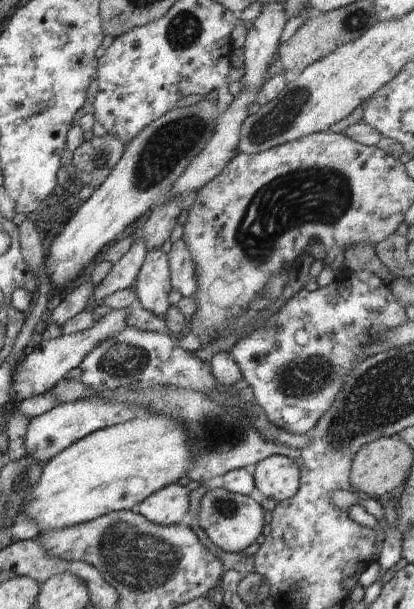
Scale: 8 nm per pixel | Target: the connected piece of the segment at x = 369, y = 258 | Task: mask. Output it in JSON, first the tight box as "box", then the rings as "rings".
{"box":[344,245,394,284],"rings":[[[352,245],[344,250],[346,256],[346,266],[354,271],[370,271],[378,275],[382,281],[389,284],[394,277],[388,267],[378,260],[374,247],[370,245]]]}

